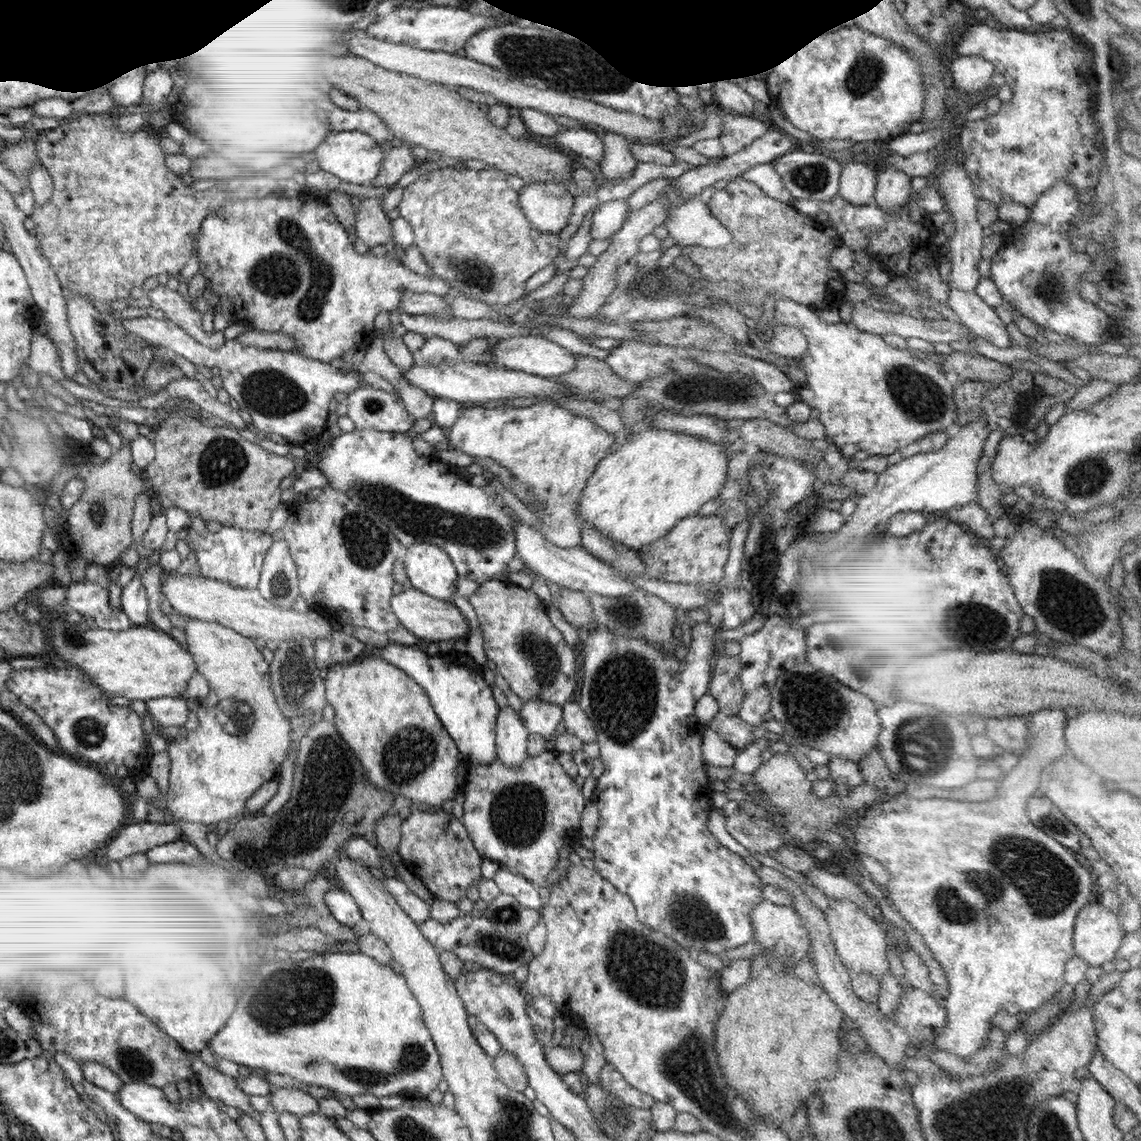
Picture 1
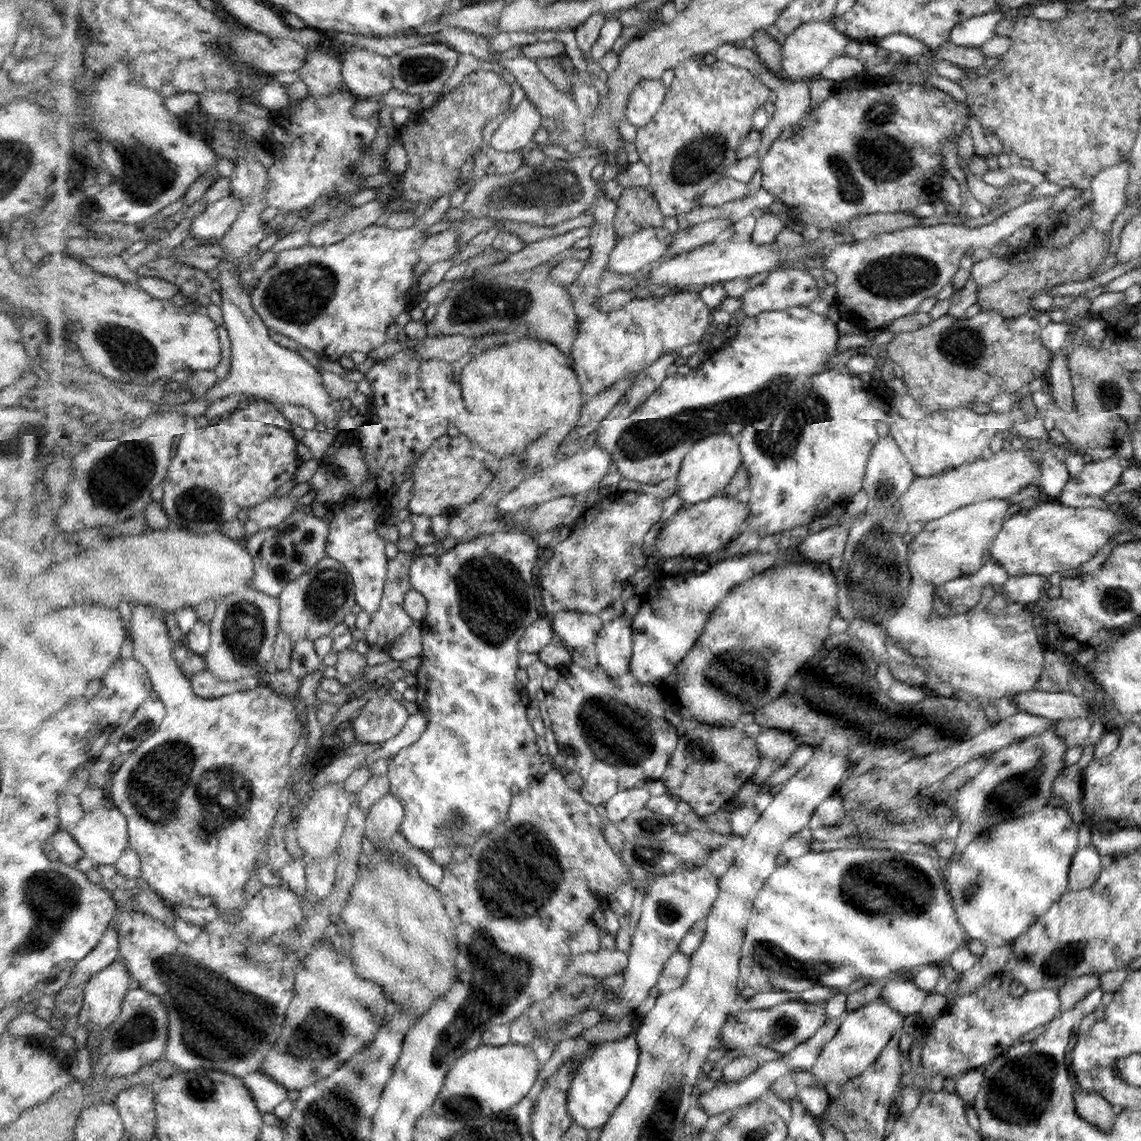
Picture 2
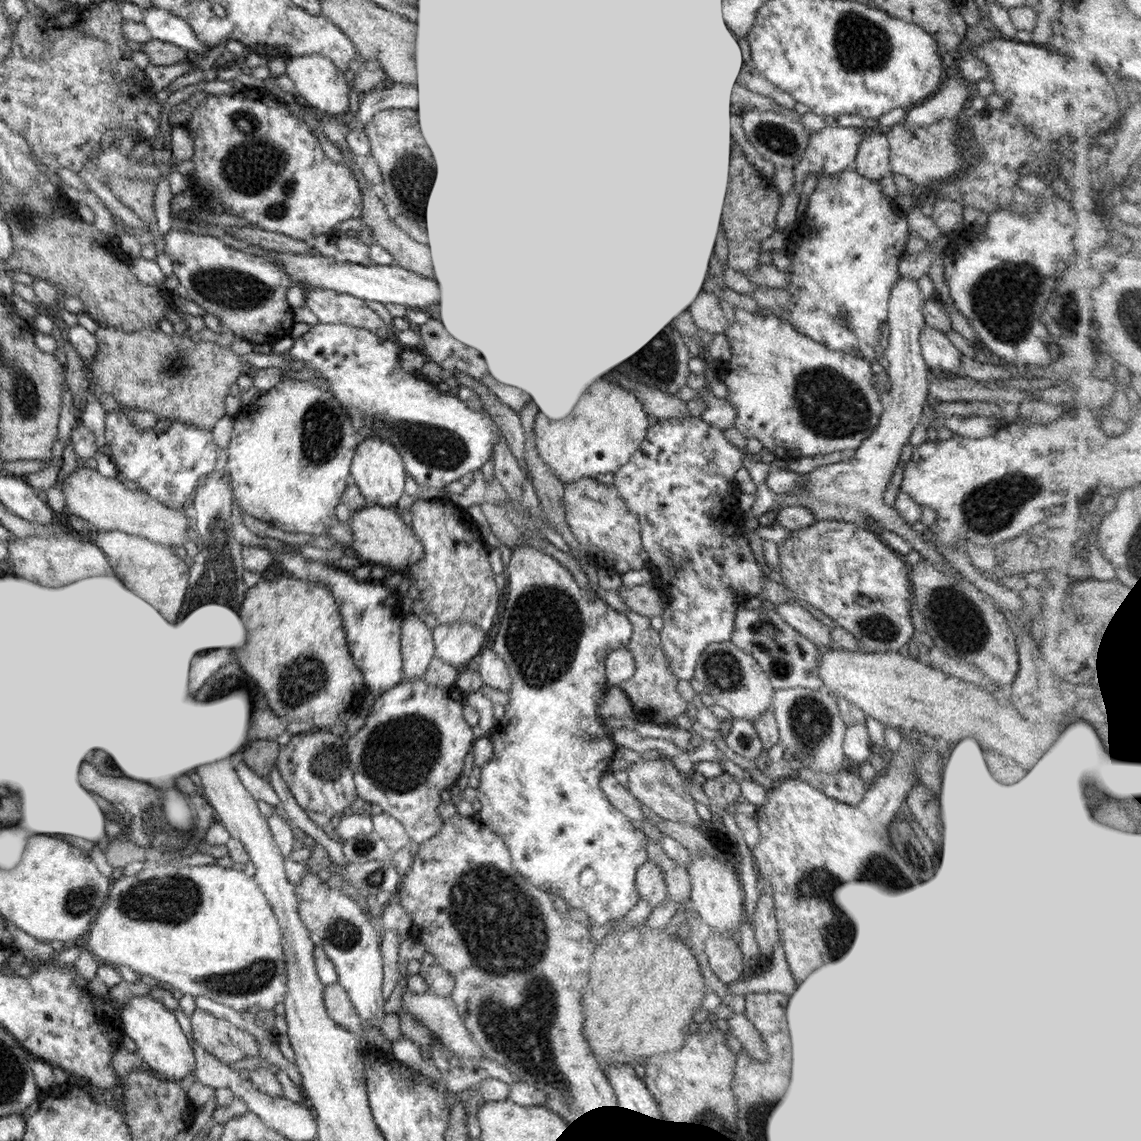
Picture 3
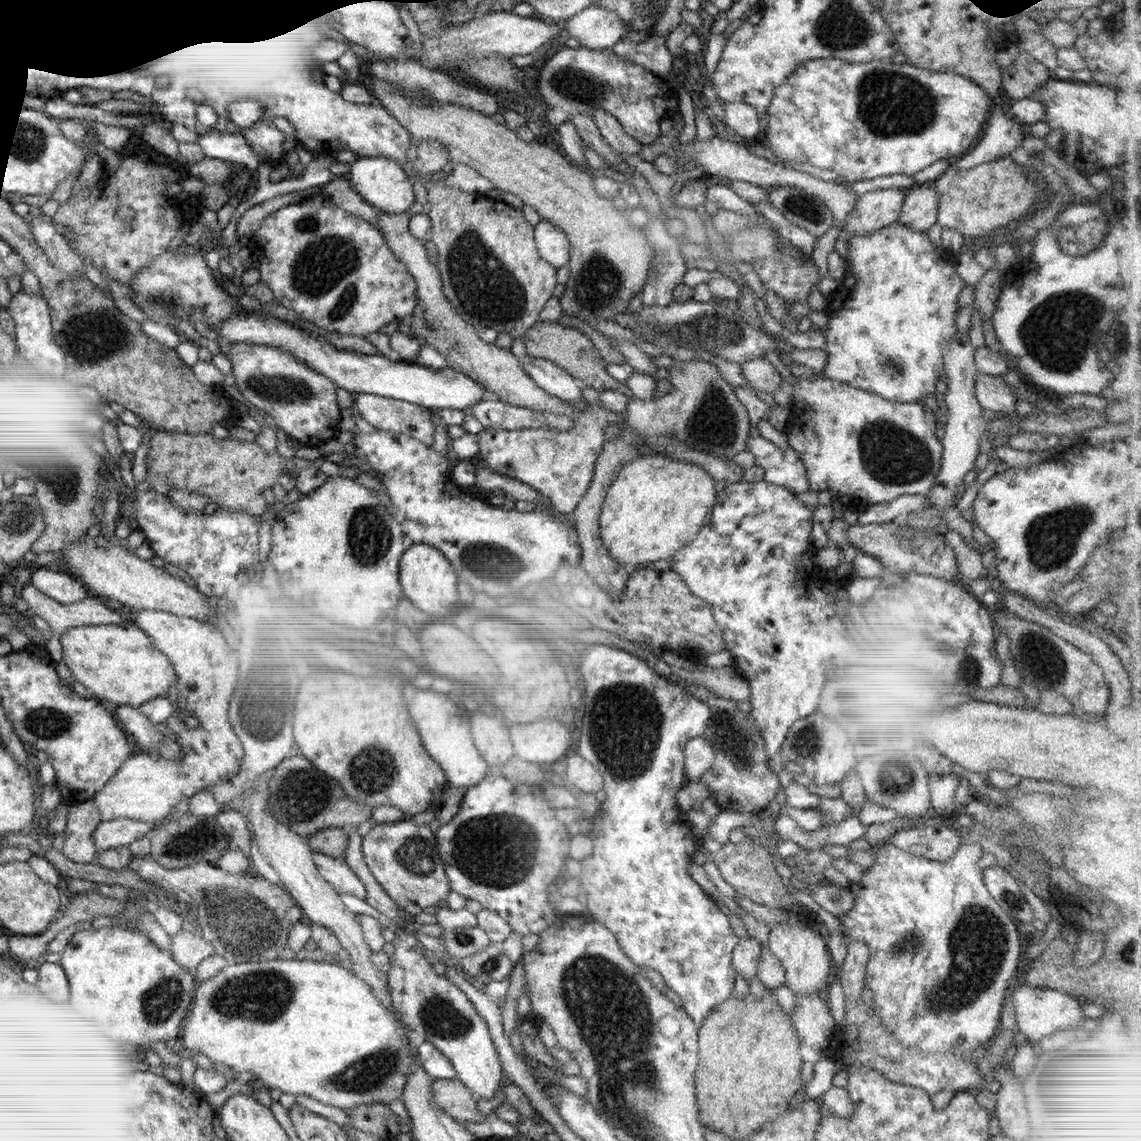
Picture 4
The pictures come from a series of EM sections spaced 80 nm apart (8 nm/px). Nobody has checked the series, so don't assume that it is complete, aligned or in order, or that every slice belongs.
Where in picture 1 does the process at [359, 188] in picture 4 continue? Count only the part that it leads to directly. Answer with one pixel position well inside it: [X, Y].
[354, 156]

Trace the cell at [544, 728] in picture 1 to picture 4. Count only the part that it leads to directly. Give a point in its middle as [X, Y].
[544, 742]

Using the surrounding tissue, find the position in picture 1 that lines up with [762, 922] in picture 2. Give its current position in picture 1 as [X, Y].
[418, 1027]

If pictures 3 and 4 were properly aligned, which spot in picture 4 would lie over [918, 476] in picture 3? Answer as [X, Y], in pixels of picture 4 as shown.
[982, 513]

